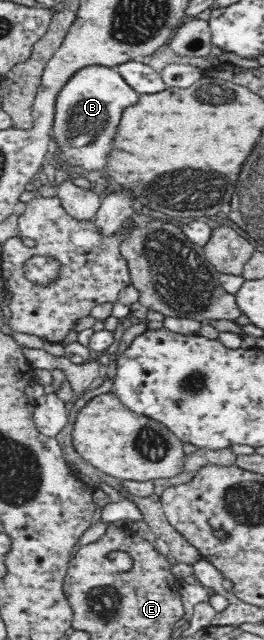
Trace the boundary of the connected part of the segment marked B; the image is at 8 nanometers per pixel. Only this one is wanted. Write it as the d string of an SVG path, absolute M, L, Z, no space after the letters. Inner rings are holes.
M92 65L76 71L67 80L67 83L62 87L56 99L54 124L51 131L51 136L56 139L54 156L57 155L57 151L61 151L61 159L69 164L84 167L89 171L103 171L112 149L112 145L109 143L111 142L111 137L115 135L117 123L121 119L121 113L129 105L137 103L137 99L138 93L125 82L121 75L119 75L119 72L114 68Z

